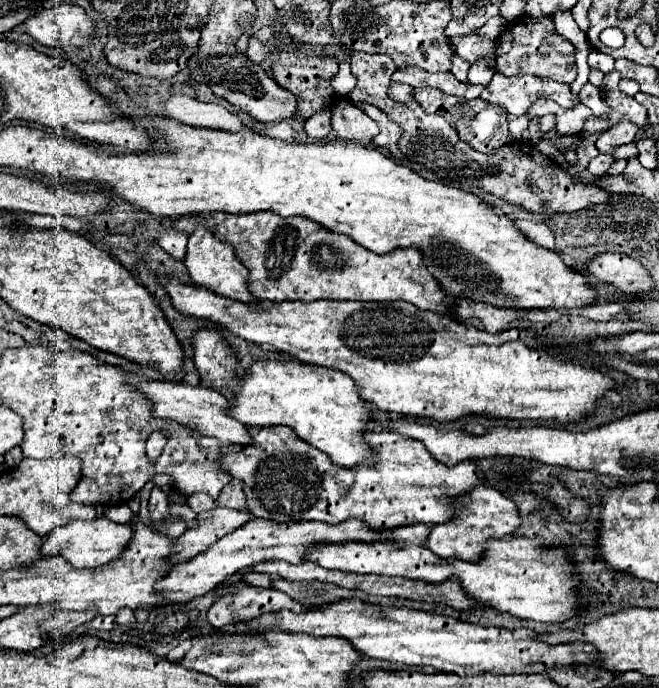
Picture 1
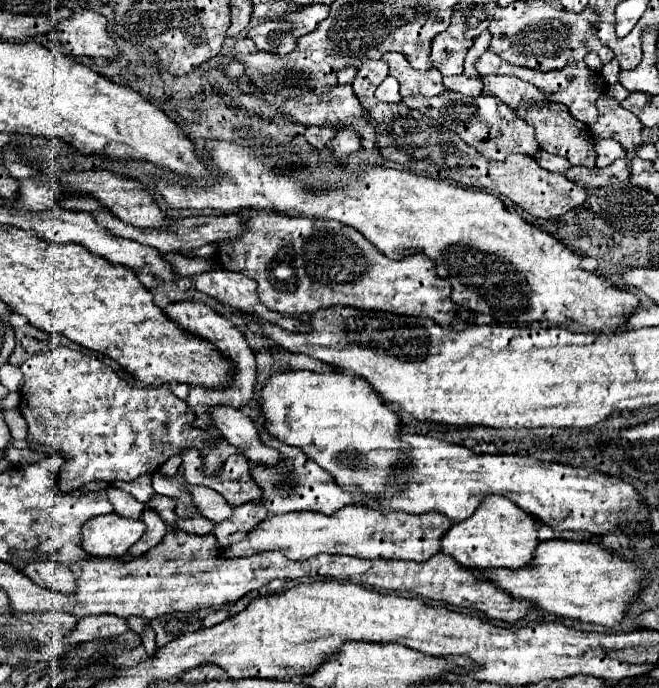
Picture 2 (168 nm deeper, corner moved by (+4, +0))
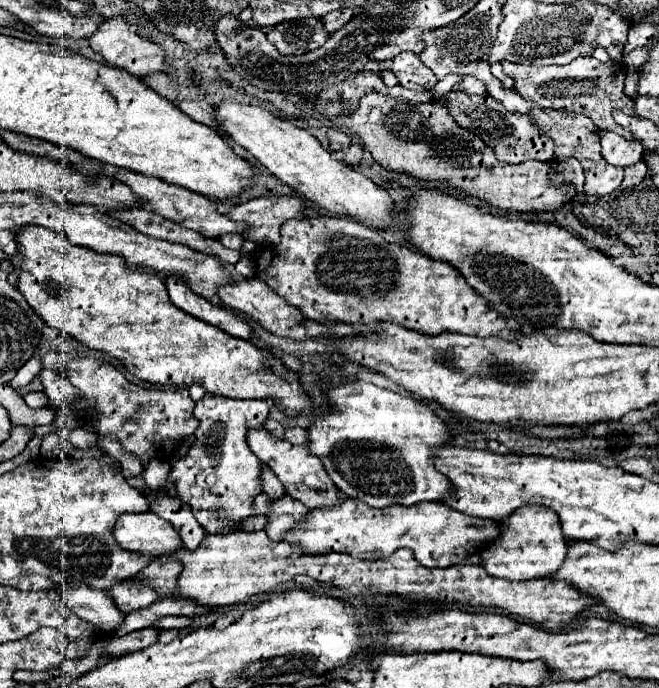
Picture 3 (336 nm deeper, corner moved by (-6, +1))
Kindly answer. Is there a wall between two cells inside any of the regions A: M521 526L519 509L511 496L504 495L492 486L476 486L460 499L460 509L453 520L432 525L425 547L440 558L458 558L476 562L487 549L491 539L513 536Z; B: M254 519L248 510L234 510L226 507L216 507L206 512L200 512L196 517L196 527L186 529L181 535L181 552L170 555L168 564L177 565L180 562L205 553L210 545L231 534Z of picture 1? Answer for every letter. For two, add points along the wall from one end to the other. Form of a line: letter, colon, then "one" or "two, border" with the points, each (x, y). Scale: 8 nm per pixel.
A: one
B: one

